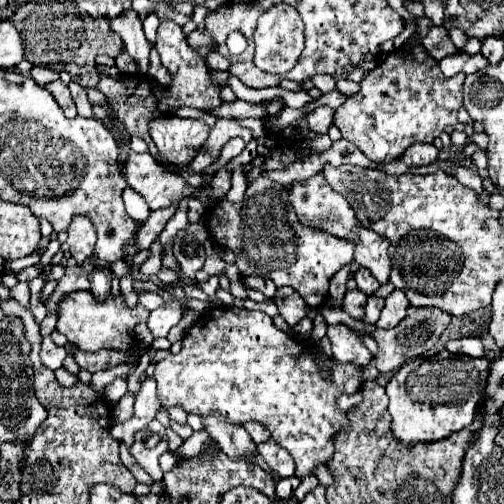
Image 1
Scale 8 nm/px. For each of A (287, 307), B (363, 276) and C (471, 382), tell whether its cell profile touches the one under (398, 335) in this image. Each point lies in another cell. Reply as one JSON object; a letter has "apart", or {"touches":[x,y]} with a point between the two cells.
{"A":"apart","B":"apart","C":{"touches":[410,361]}}

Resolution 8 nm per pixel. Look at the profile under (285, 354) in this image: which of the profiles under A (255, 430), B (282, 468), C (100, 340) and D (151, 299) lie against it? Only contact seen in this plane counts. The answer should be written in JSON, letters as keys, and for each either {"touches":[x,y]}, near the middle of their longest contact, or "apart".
{"A":{"touches":[262,424]},"B":{"touches":[287,453]},"C":"apart","D":"apart"}

